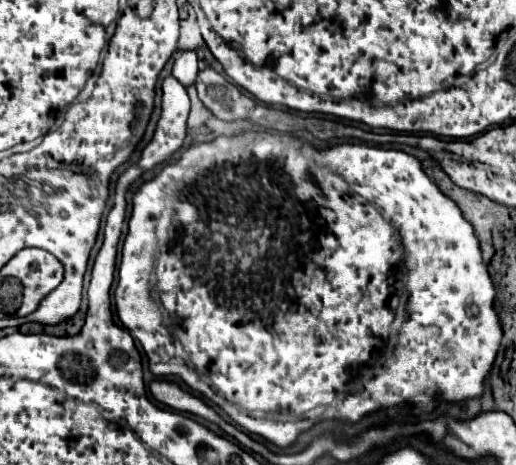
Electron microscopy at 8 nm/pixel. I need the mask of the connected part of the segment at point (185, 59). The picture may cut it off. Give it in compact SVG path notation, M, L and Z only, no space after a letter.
M182 51L174 63L172 75L180 79L184 87L196 83L196 73L198 73L198 63L196 63L196 53L194 51Z

